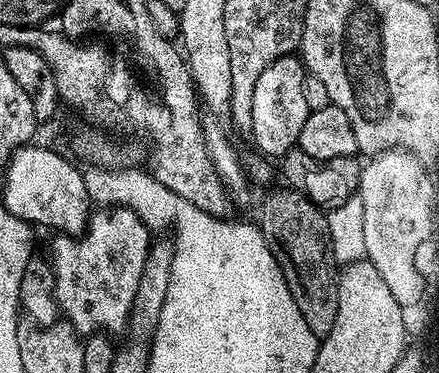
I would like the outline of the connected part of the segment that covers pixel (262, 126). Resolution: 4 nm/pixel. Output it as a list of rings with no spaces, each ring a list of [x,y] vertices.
[[[298,57],[277,60],[261,72],[261,80],[257,80],[257,89],[253,92],[253,124],[250,129],[250,133],[255,134],[260,155],[282,156],[288,150],[296,149],[309,113],[307,96],[305,67]]]

